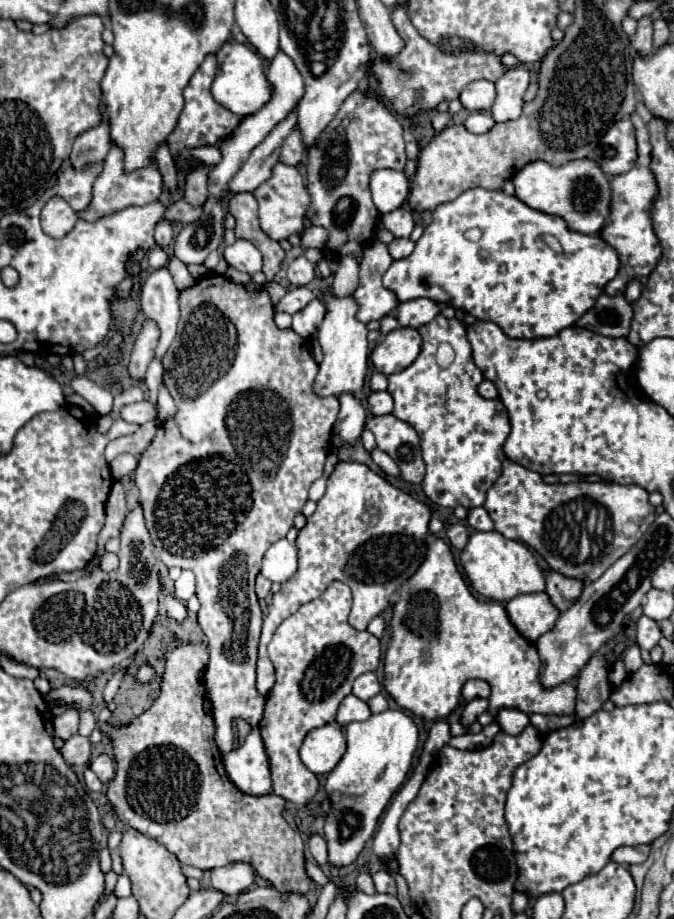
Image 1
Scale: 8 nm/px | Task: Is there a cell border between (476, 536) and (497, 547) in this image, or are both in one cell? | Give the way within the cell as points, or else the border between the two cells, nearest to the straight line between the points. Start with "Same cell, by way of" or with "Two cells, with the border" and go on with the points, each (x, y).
Same cell, by way of (487, 536)

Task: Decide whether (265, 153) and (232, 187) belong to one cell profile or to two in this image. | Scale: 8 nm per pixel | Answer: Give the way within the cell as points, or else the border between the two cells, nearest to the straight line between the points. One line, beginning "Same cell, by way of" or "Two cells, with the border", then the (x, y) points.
Same cell, by way of (251, 171)

